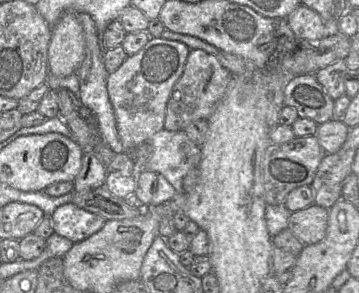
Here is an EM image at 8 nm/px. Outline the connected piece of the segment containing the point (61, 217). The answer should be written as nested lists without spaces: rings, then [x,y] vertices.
[[[71,201],[57,207],[50,218],[54,232],[73,243],[93,235],[103,227],[106,221],[99,214],[80,208]]]

